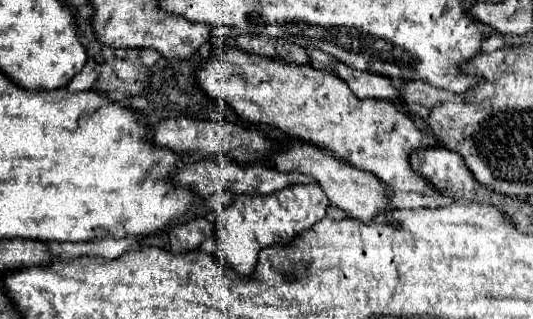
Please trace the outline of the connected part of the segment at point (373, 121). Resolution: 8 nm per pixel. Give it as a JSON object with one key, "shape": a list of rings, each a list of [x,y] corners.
{"shape":[[[228,49],[202,65],[198,85],[206,89],[206,95],[232,105],[242,119],[272,125],[296,139],[324,147],[346,163],[374,173],[392,191],[436,195],[430,181],[422,181],[410,165],[412,151],[440,145],[434,133],[418,129],[412,117],[390,101],[358,99],[334,73]]]}

